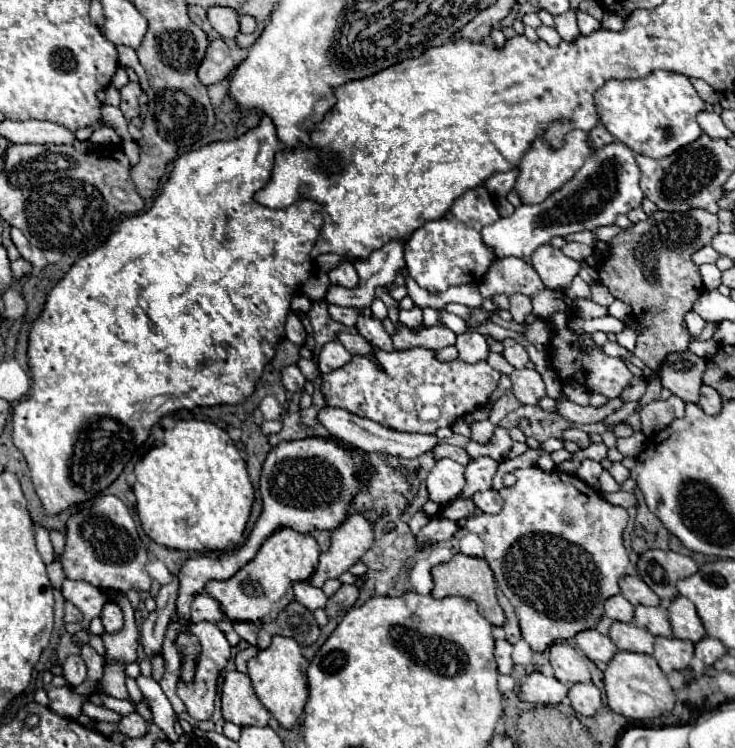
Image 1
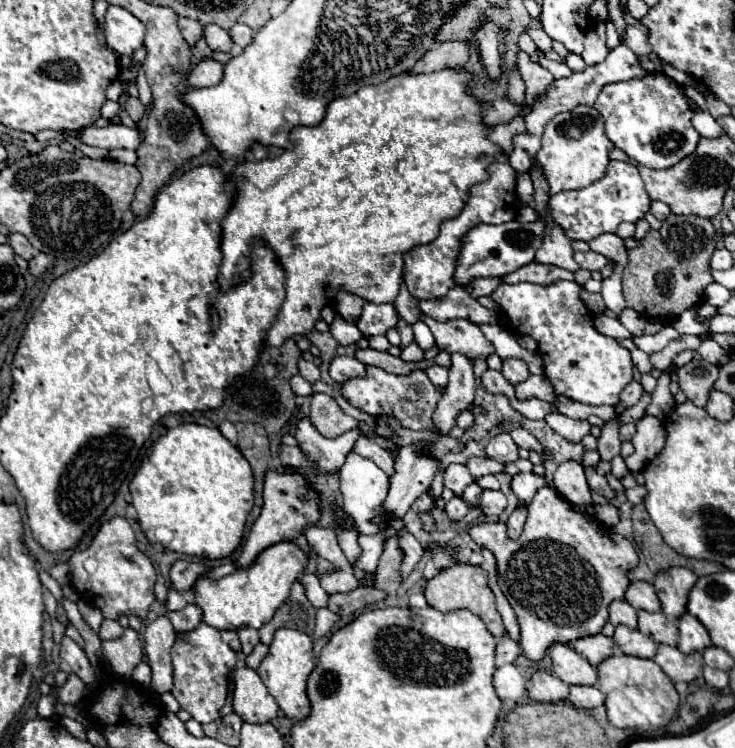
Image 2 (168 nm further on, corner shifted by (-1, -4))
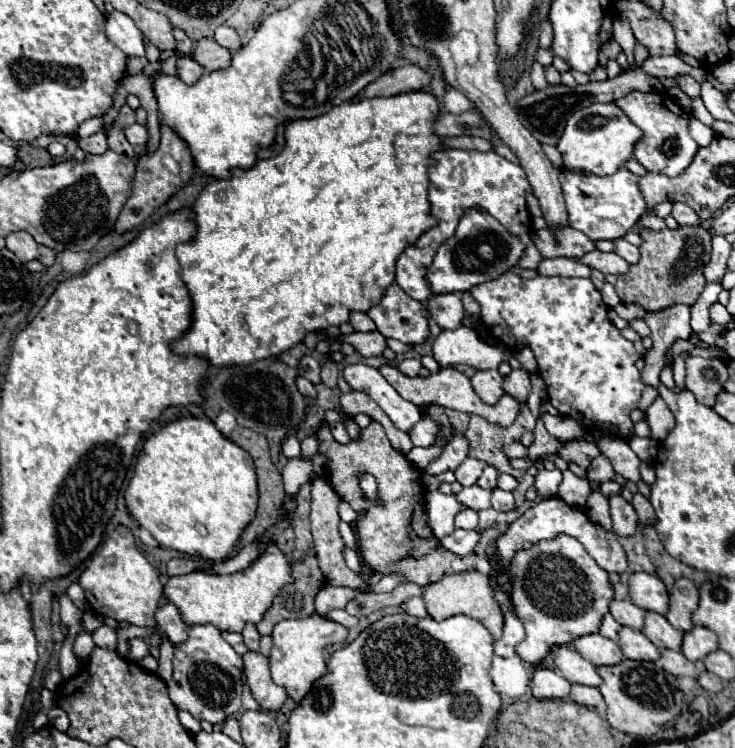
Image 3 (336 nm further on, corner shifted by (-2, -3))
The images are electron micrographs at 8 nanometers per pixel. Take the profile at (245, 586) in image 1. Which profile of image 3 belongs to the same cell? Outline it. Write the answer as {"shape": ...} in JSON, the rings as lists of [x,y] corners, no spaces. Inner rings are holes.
{"shape":[[[269,545],[255,563],[247,569],[231,575],[211,575],[211,573],[187,573],[171,577],[163,587],[163,597],[181,613],[181,619],[187,625],[215,625],[219,631],[239,633],[243,623],[259,623],[267,607],[271,607],[273,597],[281,587],[291,583],[291,565],[289,559],[279,551],[277,545]]]}

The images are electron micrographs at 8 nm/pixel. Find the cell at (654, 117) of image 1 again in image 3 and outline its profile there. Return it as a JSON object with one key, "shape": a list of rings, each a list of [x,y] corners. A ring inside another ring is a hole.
{"shape":[[[633,91],[631,95],[615,101],[625,113],[627,117],[639,125],[643,129],[643,139],[637,143],[635,147],[635,159],[647,169],[647,171],[655,171],[655,173],[663,173],[669,177],[675,177],[679,173],[683,173],[691,159],[697,153],[697,143],[691,139],[687,123],[689,123],[689,113],[685,109],[681,109],[667,93],[655,91],[655,93],[639,93]]]}

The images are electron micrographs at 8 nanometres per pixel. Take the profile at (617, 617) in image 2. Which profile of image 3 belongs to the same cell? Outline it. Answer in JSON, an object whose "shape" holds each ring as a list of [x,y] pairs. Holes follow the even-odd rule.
{"shape":[[[625,599],[625,601],[611,601],[609,611],[611,611],[613,619],[619,625],[625,625],[625,627],[631,627],[631,629],[637,629],[637,631],[643,627],[645,611],[641,607],[637,607],[637,605],[633,605],[629,599]]]}

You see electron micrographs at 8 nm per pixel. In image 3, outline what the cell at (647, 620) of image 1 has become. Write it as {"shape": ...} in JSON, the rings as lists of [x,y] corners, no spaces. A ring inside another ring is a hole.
{"shape":[[[647,613],[645,615],[645,627],[643,633],[651,639],[651,643],[655,643],[661,651],[663,649],[673,649],[673,651],[681,651],[681,641],[683,641],[683,633],[677,631],[667,619],[665,615],[659,613]]]}

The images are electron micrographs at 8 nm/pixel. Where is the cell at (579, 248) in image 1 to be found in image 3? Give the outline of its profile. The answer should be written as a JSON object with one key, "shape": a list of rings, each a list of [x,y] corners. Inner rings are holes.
{"shape":[[[591,251],[579,259],[581,263],[589,265],[591,269],[597,269],[601,273],[613,273],[613,275],[623,275],[629,271],[629,263],[619,257],[617,253],[603,253],[603,251]]]}

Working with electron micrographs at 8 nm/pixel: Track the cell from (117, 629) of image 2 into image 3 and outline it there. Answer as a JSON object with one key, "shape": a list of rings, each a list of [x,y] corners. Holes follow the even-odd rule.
{"shape":[[[107,625],[95,629],[91,633],[91,637],[93,637],[97,647],[105,647],[105,649],[115,649],[117,647],[117,633],[115,633],[115,629],[111,629]]]}

